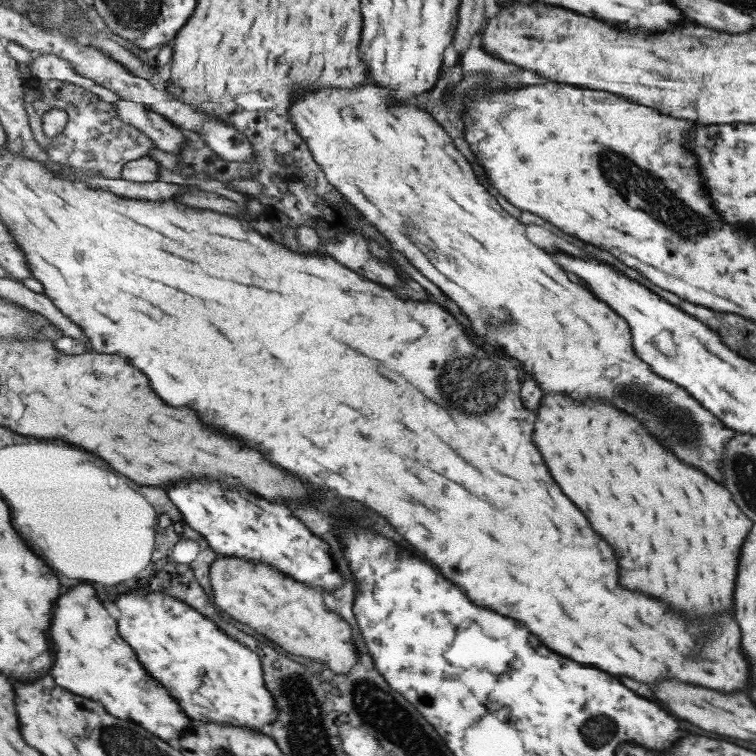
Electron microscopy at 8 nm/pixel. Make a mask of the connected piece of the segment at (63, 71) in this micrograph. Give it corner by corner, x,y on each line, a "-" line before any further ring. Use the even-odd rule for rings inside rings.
38,52
31,62
25,64
30,68
33,77
43,80
57,79
75,84
85,88
85,90
89,90
89,92
93,92
95,96
99,96
103,102
109,102
109,104
122,100
115,91
111,91
105,86
97,84
92,79
77,73
66,59
60,58
55,54

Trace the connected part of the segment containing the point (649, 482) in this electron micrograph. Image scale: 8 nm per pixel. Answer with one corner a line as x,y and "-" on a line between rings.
551,392
551,394
545,394
543,404
537,413
535,444
539,444
539,450
543,452
547,466
551,468
551,474
555,476
555,480
559,480
563,492
567,492
567,496
571,496
571,500
575,500
575,504
579,504
579,508
583,508
583,512
587,512
587,516
591,516
591,524
595,524
595,532
599,532
599,536
603,536
603,540
611,540
611,544
615,544
615,552
619,552
619,560
623,560
623,584
627,584
627,588
631,588
631,590
641,590
645,594
659,596
661,600
665,600
671,608
675,608
683,616
701,616
701,614
715,614
719,610
729,610
739,546
751,526
751,520
747,520
747,516
743,516
743,512
731,502
729,492
723,486
719,486
717,482
713,482
709,476
705,476
701,470
677,460
649,432
645,432
645,428
635,418
627,416
621,410
615,410
607,402
589,400
589,402
579,404
575,400
569,402
567,394

